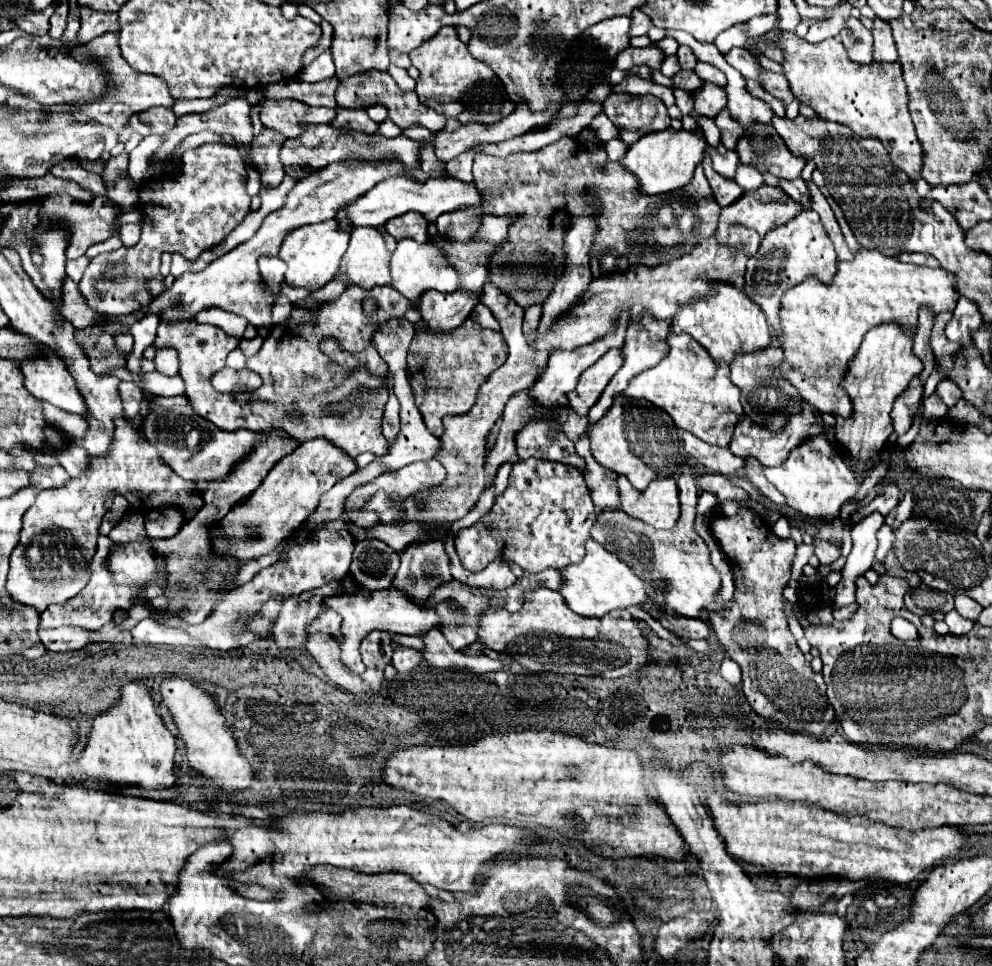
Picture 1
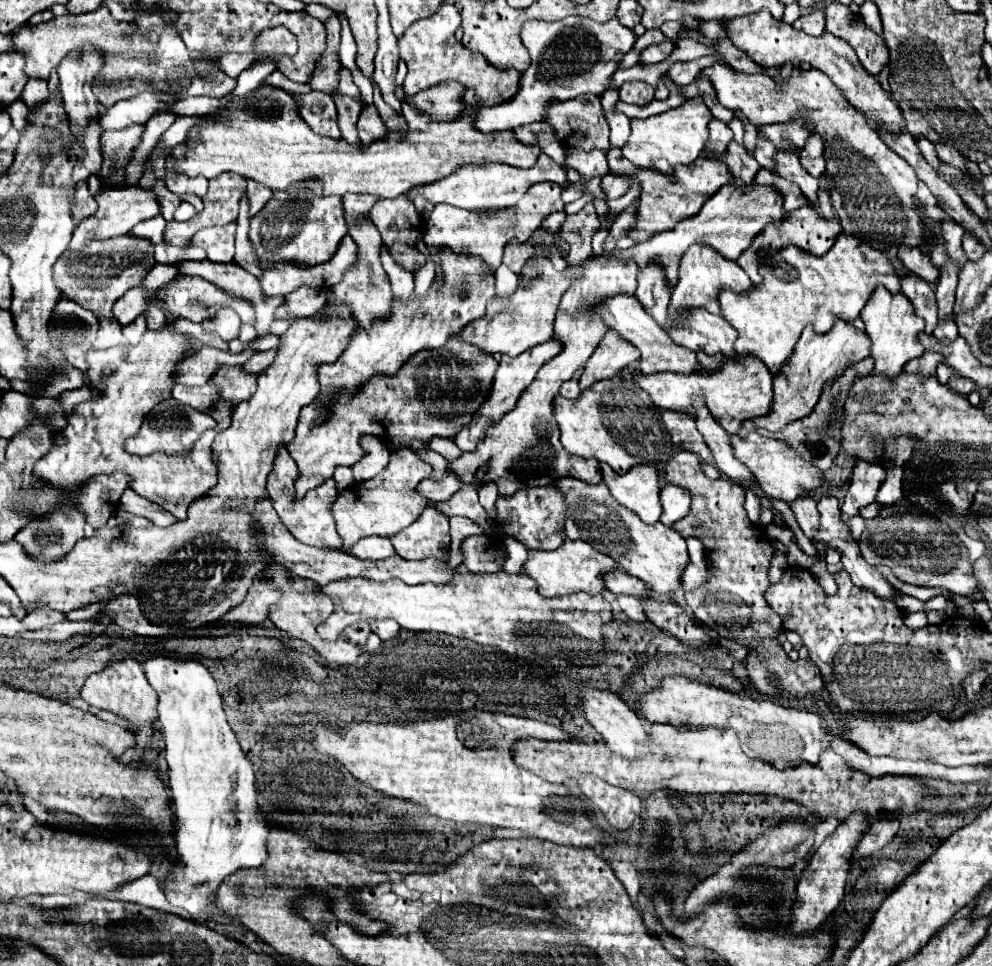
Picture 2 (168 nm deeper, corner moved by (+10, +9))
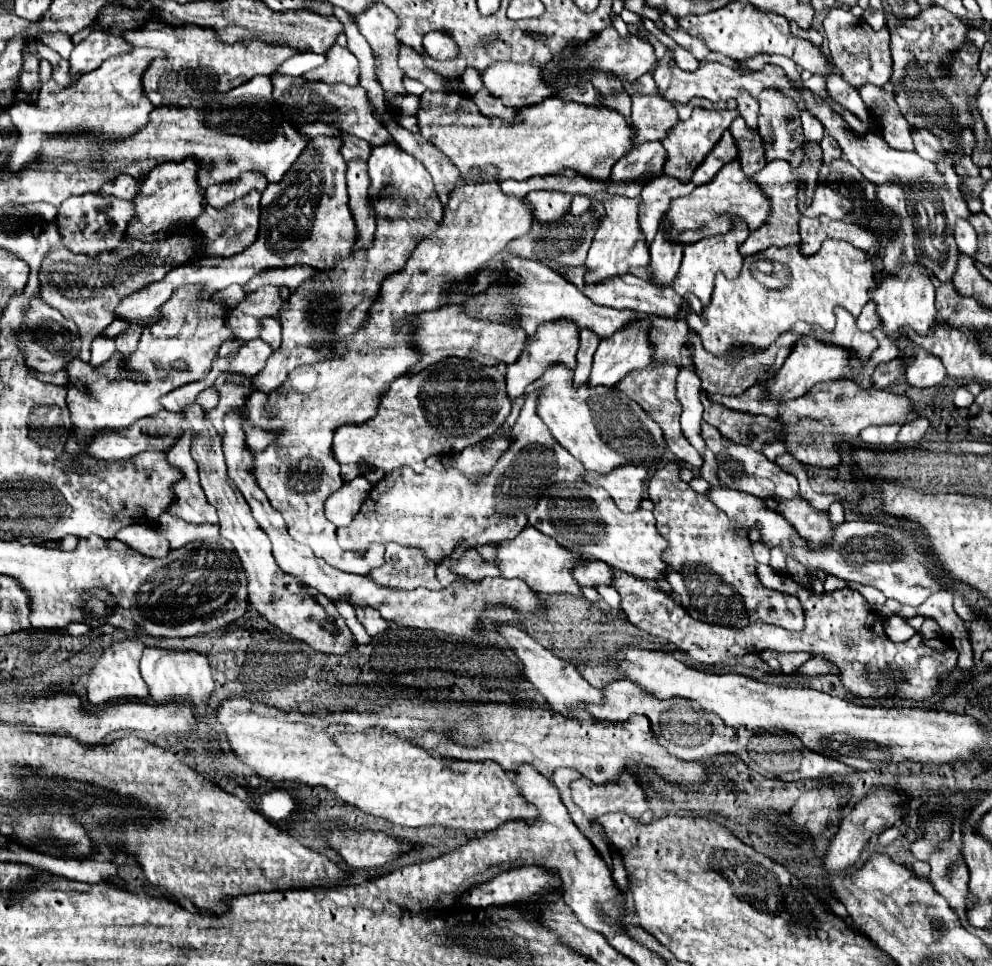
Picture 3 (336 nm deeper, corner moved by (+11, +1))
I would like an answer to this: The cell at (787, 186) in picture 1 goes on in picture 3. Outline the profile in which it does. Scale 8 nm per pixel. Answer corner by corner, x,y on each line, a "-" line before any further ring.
748,93
738,95
736,101
738,101
738,111
740,111
740,115
744,117
746,125
748,125
752,131
756,131
756,125
758,125
758,123
756,123
756,119
758,119
758,101
756,101
752,95
748,95

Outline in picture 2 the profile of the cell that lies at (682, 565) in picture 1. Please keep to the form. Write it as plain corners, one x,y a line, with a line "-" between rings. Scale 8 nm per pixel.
561,477
555,481
555,487
565,497
567,513
565,513
565,533
571,539
583,539
591,543
601,553
613,557
621,569
629,575
641,579
651,591
659,595
667,595
681,585
681,573
689,563
689,553
685,539
671,527
663,523
647,525
629,509
619,505
607,485
585,485
585,481
577,481
575,477

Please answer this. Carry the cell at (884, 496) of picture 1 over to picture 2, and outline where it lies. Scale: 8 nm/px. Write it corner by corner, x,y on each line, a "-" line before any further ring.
889,469
887,471
887,479
881,485
879,493
877,493
877,501
879,503
897,503
903,497
903,489
901,489
901,473
899,469

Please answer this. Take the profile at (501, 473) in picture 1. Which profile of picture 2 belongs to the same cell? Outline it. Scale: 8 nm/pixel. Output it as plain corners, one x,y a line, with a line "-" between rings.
493,483
479,489
479,503
485,507
487,515
495,521
495,501
497,501
497,487

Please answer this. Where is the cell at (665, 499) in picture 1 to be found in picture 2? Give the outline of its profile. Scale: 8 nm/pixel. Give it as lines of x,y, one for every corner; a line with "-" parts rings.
601,465
603,483
611,495
627,509
635,511
645,523
657,523
661,517
659,473
651,465
635,465
627,473
615,473
609,465

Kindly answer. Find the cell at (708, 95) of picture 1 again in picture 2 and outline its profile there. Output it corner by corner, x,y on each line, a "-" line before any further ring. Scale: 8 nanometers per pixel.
701,97
689,99
681,107
649,119
631,119
631,135
623,147
623,155
641,169
657,169
675,178
675,165
689,165
701,155
709,137
707,125
711,119
713,115

